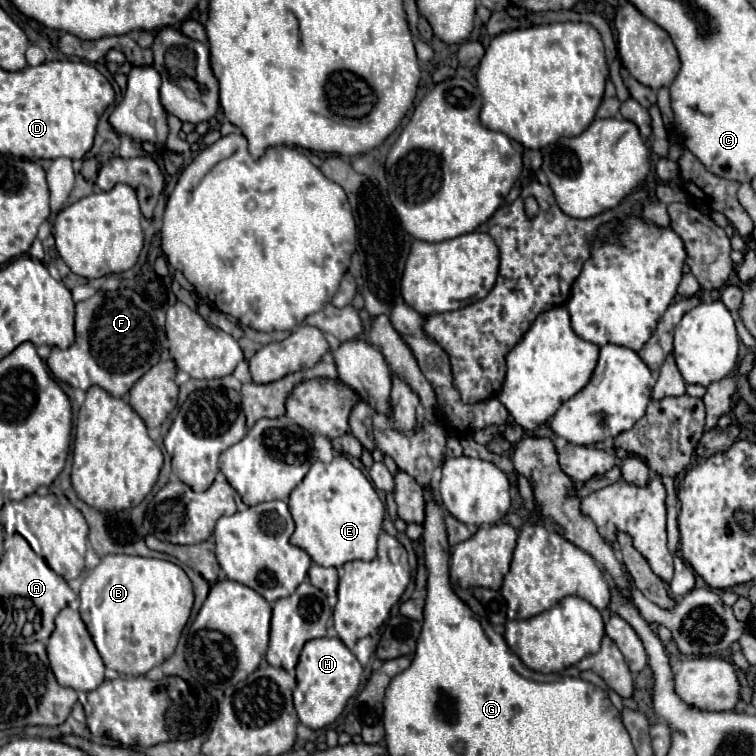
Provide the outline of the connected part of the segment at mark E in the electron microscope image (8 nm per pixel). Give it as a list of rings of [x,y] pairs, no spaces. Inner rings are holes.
[[[336,454],[332,462],[316,462],[304,480],[290,494],[290,514],[296,530],[290,542],[320,564],[340,568],[350,560],[374,560],[376,542],[382,530],[384,504],[372,482],[344,454]]]

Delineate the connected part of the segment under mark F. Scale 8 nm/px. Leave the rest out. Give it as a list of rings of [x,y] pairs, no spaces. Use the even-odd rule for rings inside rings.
[[[132,288],[116,292],[98,290],[92,298],[76,304],[76,340],[70,348],[52,348],[46,360],[50,372],[74,388],[100,386],[116,398],[128,394],[134,382],[160,360],[160,340],[154,308]]]

